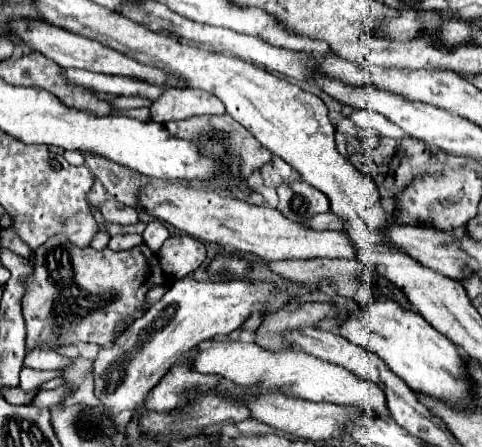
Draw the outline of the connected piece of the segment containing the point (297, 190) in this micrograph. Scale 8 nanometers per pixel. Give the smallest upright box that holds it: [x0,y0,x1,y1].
[277,180,329,222]

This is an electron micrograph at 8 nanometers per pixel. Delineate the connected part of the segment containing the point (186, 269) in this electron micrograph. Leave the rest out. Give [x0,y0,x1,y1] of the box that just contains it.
[159,236,205,278]

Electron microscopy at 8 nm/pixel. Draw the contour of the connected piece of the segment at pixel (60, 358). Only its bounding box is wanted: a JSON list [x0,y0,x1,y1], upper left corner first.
[25,348,73,370]

